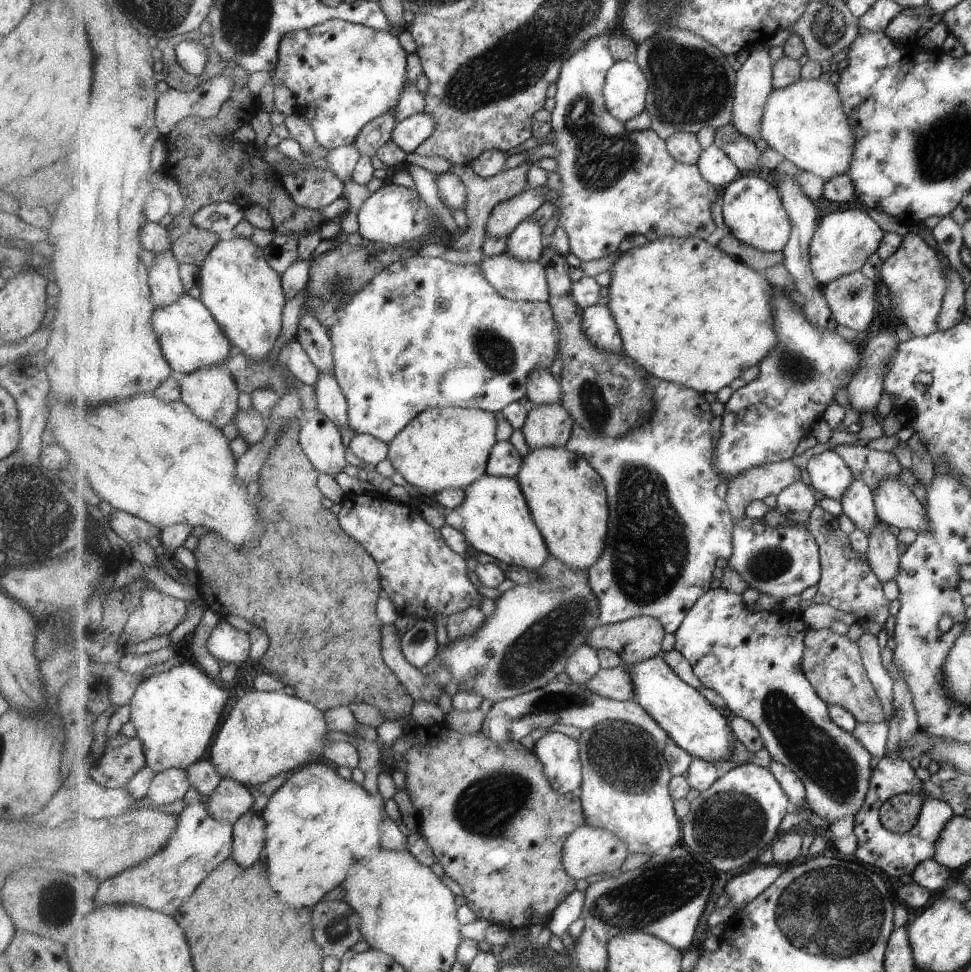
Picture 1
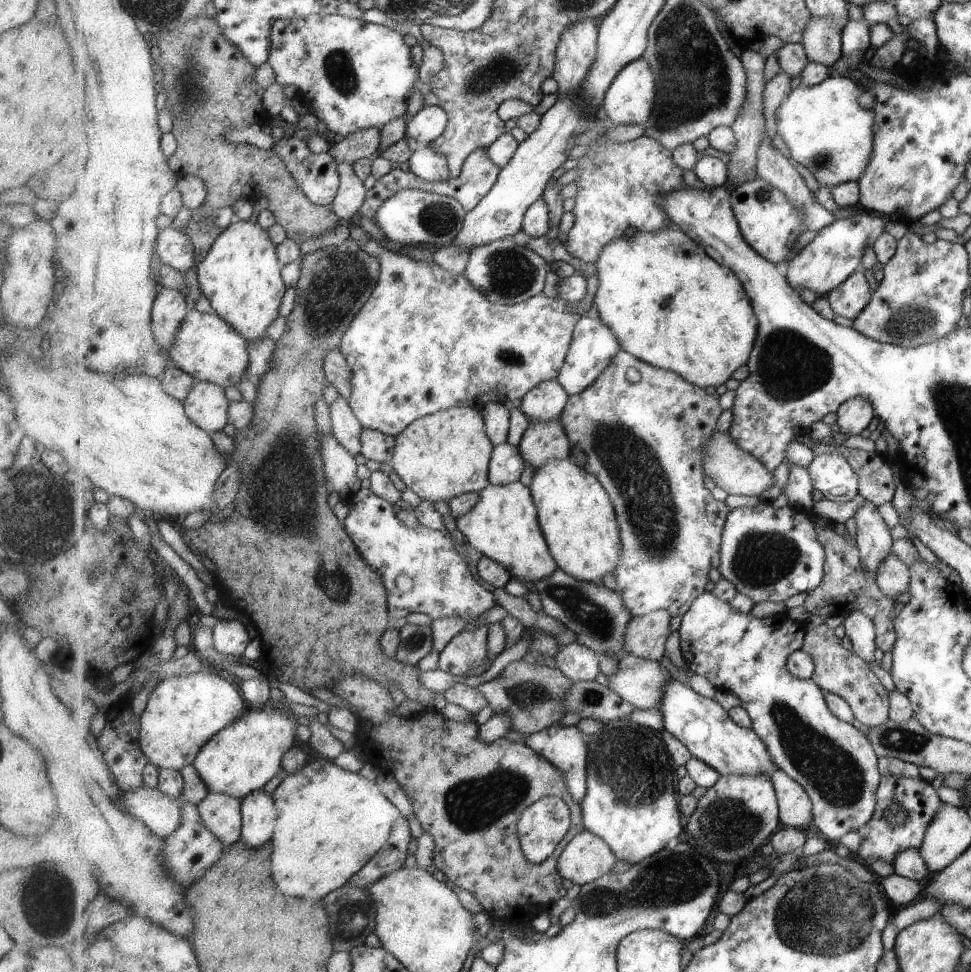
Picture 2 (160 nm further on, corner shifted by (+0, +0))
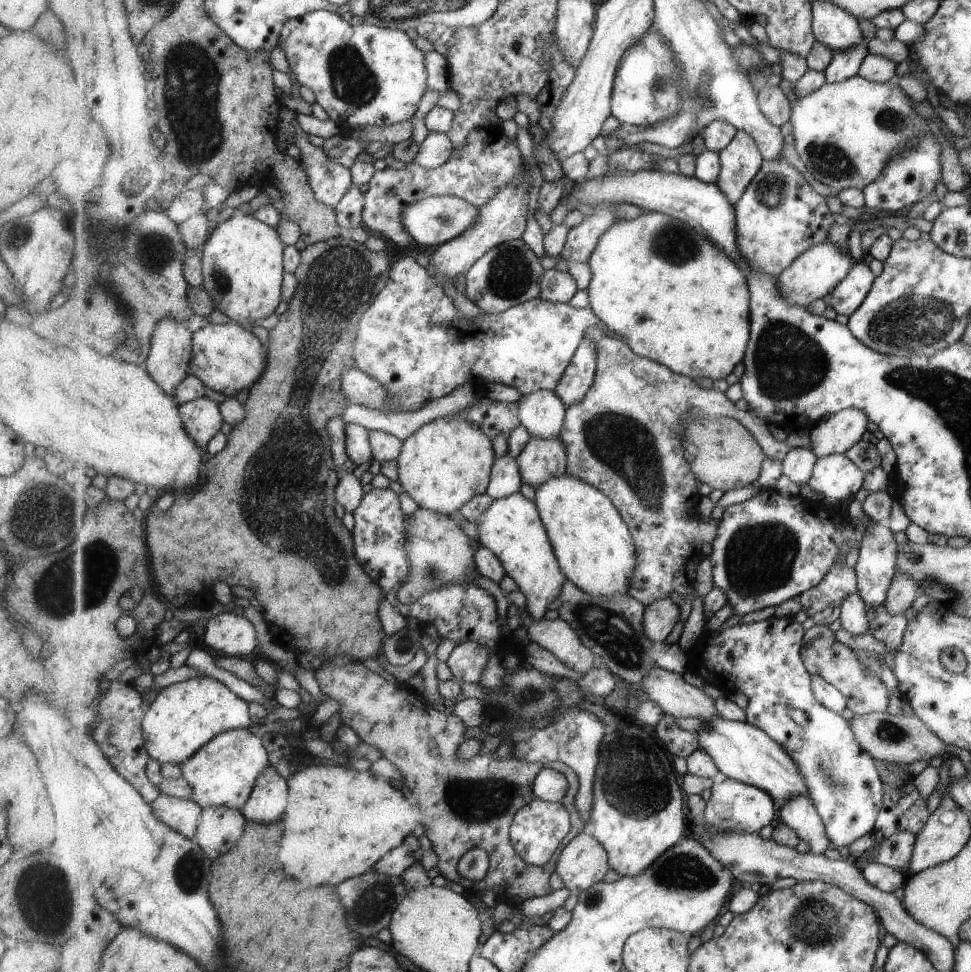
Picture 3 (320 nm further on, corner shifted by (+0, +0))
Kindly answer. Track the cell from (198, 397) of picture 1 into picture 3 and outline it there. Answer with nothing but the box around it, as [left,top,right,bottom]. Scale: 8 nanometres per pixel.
[180,397,224,452]

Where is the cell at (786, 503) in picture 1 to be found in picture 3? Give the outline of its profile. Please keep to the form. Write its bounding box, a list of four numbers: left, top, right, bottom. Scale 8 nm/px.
[782,447,818,484]

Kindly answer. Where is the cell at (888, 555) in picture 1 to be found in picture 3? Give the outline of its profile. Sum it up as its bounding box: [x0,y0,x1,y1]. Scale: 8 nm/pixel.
[883,573,922,617]

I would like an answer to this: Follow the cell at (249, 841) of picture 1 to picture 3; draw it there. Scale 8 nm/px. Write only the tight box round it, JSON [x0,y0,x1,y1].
[241,765,289,822]

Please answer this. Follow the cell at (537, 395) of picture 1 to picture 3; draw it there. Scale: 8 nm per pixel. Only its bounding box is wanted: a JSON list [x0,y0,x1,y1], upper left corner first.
[518,391,568,439]

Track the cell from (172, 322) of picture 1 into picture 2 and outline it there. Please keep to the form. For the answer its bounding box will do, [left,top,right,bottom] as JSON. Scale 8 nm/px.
[168,309,249,387]

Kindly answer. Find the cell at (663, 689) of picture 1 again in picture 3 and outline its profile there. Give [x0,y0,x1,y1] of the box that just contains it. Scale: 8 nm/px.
[697,716,809,807]

